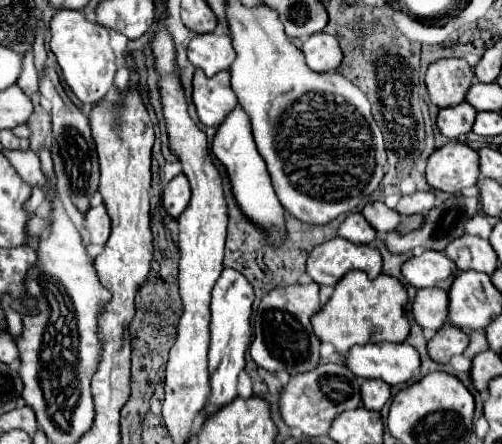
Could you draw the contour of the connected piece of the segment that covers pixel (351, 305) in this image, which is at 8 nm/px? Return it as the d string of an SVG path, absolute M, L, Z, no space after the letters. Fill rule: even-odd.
M354 269L336 283L330 301L312 319L314 333L320 337L320 341L332 343L342 355L348 353L354 345L368 345L380 341L402 343L410 333L410 321L404 309L406 303L408 293L400 279L386 273L380 273L376 279L368 279L364 271Z

